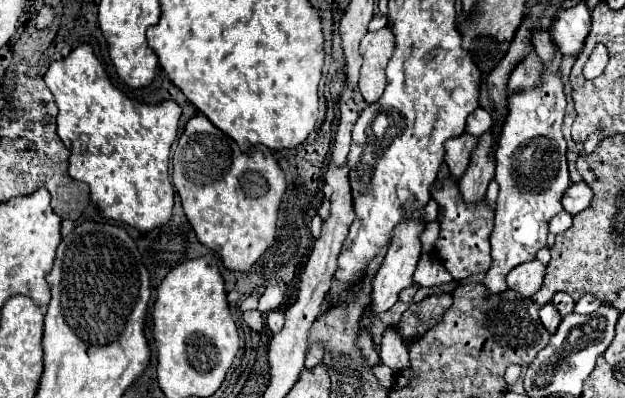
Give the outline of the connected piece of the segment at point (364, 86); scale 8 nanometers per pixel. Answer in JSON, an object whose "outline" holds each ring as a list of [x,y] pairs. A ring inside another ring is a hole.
{"outline":[[[388,27],[368,33],[360,45],[362,53],[362,73],[360,73],[360,93],[366,103],[374,103],[382,97],[386,87],[386,65],[394,53],[394,35]]]}

